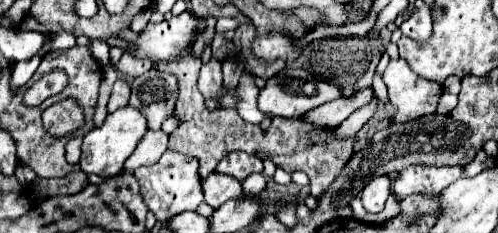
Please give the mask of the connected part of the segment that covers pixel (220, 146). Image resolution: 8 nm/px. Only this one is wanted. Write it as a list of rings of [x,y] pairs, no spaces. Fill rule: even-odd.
[[[193,44],[185,48],[185,52],[171,56],[166,62],[157,65],[157,70],[173,74],[179,84],[175,112],[181,120],[181,126],[169,136],[169,148],[185,152],[191,158],[197,158],[201,178],[207,178],[215,170],[215,166],[233,150],[257,154],[259,158],[269,158],[275,166],[283,168],[285,172],[295,170],[305,172],[311,178],[311,194],[319,198],[327,190],[327,186],[335,180],[335,176],[341,172],[341,168],[347,164],[347,158],[351,158],[353,144],[357,138],[355,136],[339,138],[335,134],[335,128],[305,122],[303,118],[279,118],[279,116],[273,118],[271,126],[265,132],[261,130],[259,124],[249,124],[241,120],[241,116],[233,108],[219,108],[211,112],[205,108],[203,96],[197,90],[199,68],[201,58],[193,54]],[[309,134],[313,134],[313,138],[309,138]]]

